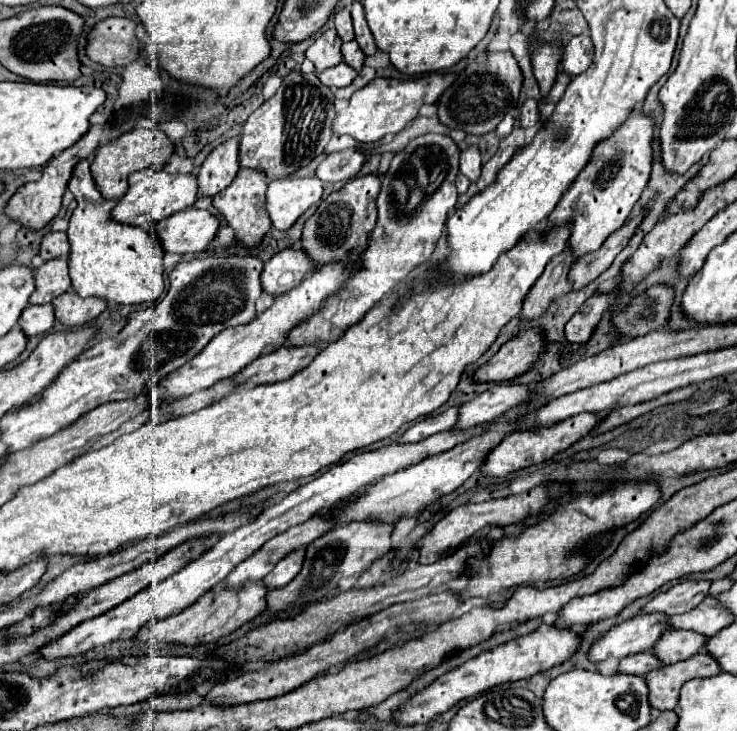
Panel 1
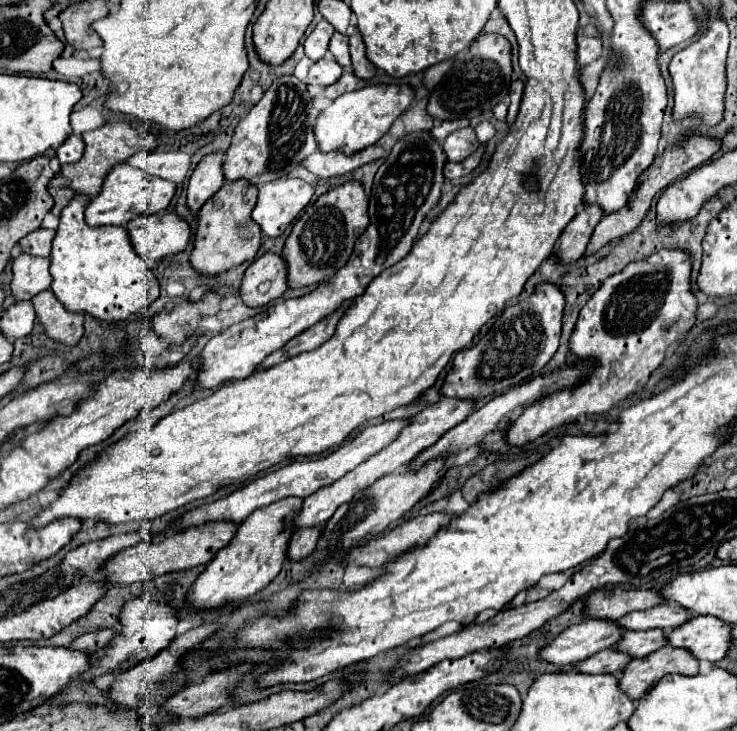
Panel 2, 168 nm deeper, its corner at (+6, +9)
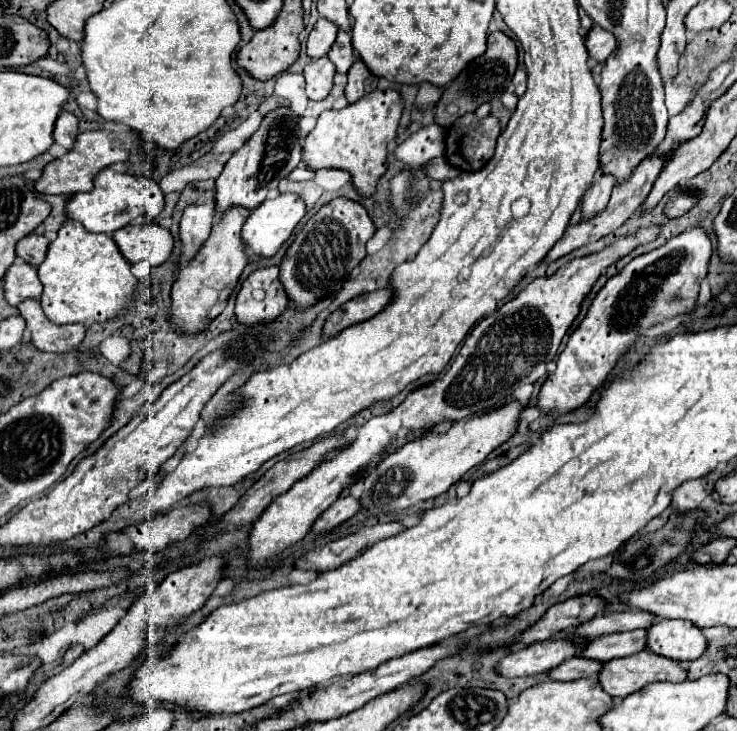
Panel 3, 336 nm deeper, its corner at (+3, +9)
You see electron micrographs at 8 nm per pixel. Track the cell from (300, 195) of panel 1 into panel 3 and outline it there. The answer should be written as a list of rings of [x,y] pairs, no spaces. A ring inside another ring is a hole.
[[[285,192],[285,194],[279,194],[277,198],[271,198],[271,200],[265,200],[261,202],[253,212],[251,216],[247,218],[245,226],[243,226],[243,240],[247,244],[247,248],[259,256],[273,256],[279,246],[291,236],[293,228],[299,224],[299,220],[305,216],[307,208],[305,208],[305,200],[299,196],[299,194],[293,194],[293,192]]]

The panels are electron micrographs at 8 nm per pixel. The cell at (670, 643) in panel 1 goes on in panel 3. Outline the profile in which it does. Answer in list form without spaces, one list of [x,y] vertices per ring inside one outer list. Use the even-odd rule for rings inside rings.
[[[631,630],[631,632],[619,632],[589,640],[587,648],[583,650],[583,656],[599,662],[607,662],[613,658],[637,654],[645,650],[645,646],[647,646],[647,630]]]

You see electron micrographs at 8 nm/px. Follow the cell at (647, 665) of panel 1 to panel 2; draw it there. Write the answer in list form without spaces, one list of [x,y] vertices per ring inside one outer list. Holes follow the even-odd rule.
[[[612,648],[608,650],[600,650],[596,654],[592,654],[590,658],[586,658],[584,662],[580,662],[576,666],[578,672],[584,674],[612,674],[612,676],[620,676],[622,668],[630,662],[632,658],[628,654],[616,652]]]

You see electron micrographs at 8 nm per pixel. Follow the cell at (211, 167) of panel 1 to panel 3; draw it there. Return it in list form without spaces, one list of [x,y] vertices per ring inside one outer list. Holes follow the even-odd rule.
[[[205,200],[203,204],[189,204],[183,212],[183,218],[181,218],[181,228],[179,228],[179,234],[181,234],[181,242],[183,242],[183,248],[181,248],[181,262],[187,262],[191,260],[197,250],[203,246],[203,242],[209,238],[209,230],[213,226],[213,220],[215,220],[215,200]]]

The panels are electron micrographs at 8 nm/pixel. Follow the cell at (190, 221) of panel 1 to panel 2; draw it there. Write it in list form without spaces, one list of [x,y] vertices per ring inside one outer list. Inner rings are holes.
[[[174,212],[164,214],[164,216],[158,216],[158,214],[138,216],[138,218],[134,218],[132,222],[126,224],[126,230],[128,230],[128,238],[132,242],[132,248],[145,262],[160,260],[164,256],[174,256],[174,254],[182,252],[188,244],[188,238],[190,238],[188,224],[182,218],[178,218]]]

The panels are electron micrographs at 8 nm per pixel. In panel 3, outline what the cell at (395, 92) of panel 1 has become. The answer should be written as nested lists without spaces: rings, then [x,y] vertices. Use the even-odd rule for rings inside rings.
[[[393,88],[373,90],[371,94],[341,110],[325,110],[303,142],[303,160],[307,160],[309,168],[313,170],[341,168],[351,172],[355,188],[361,194],[371,196],[375,192],[375,182],[387,168],[387,144],[395,138],[401,114],[403,100]]]

